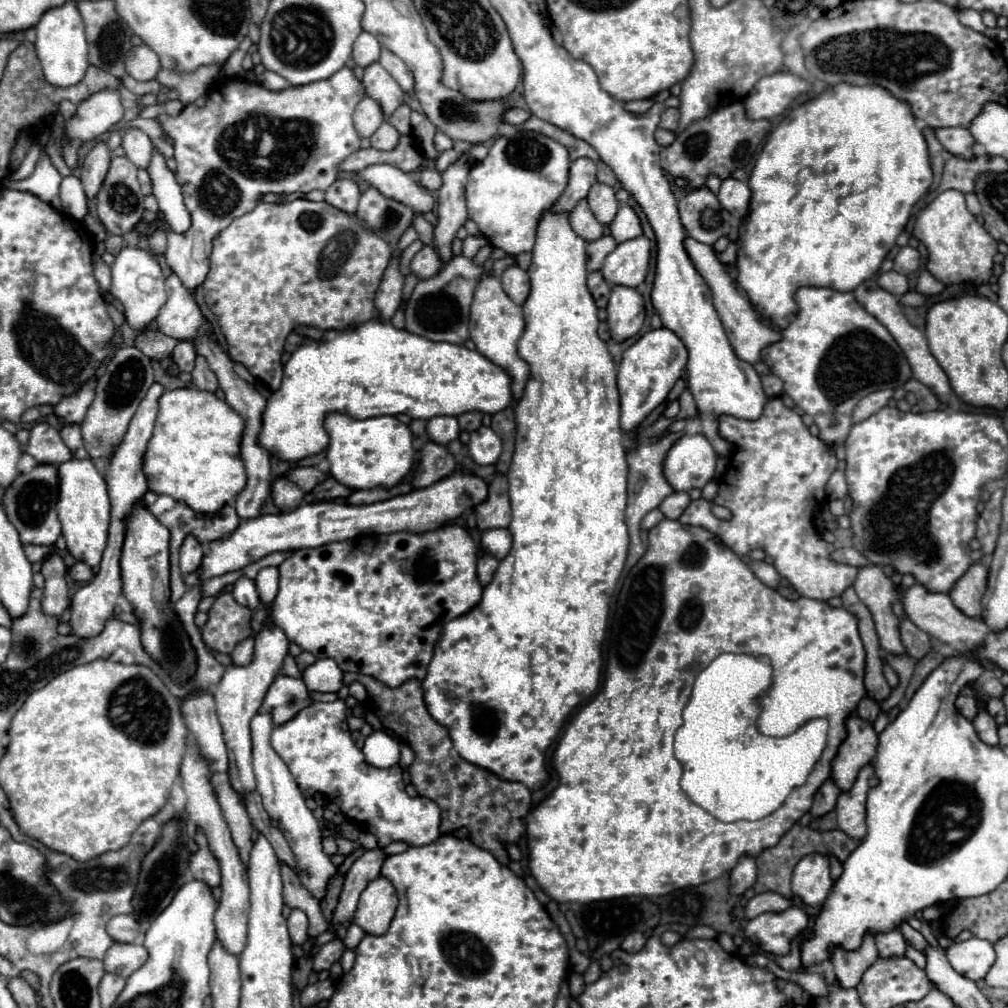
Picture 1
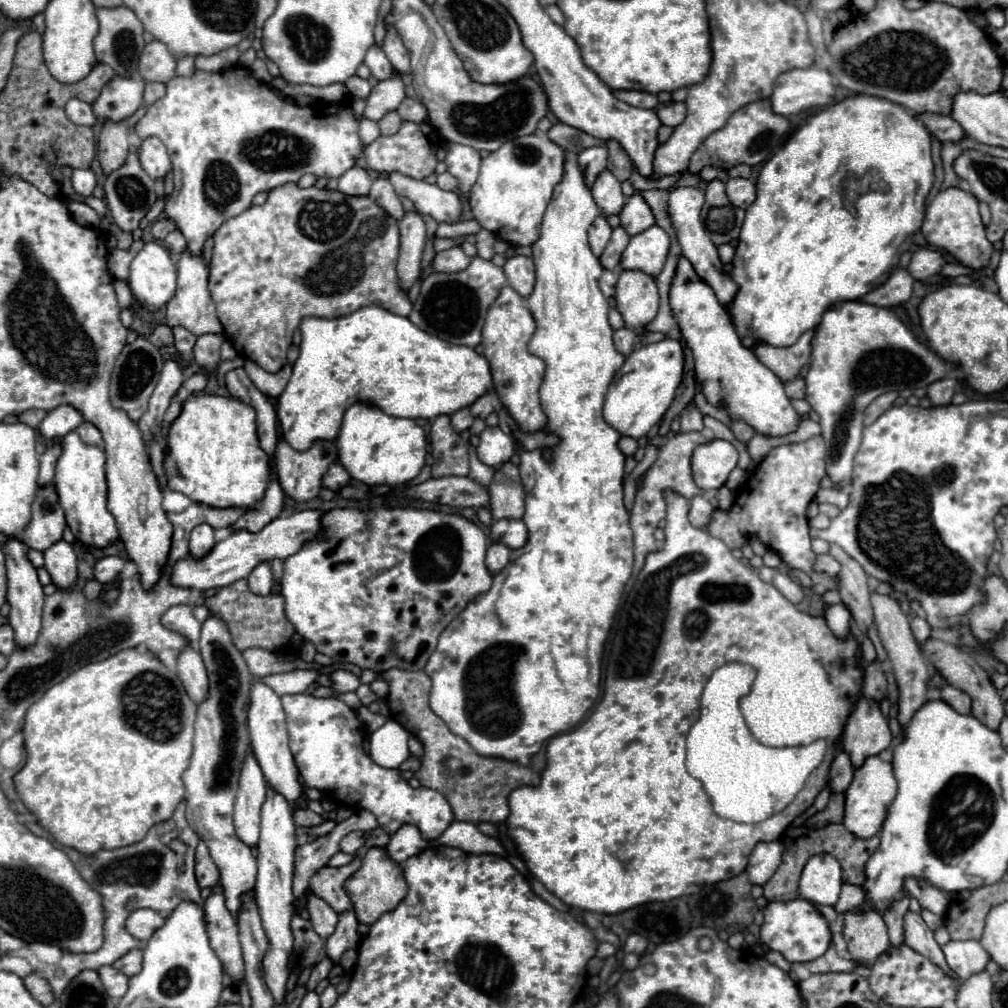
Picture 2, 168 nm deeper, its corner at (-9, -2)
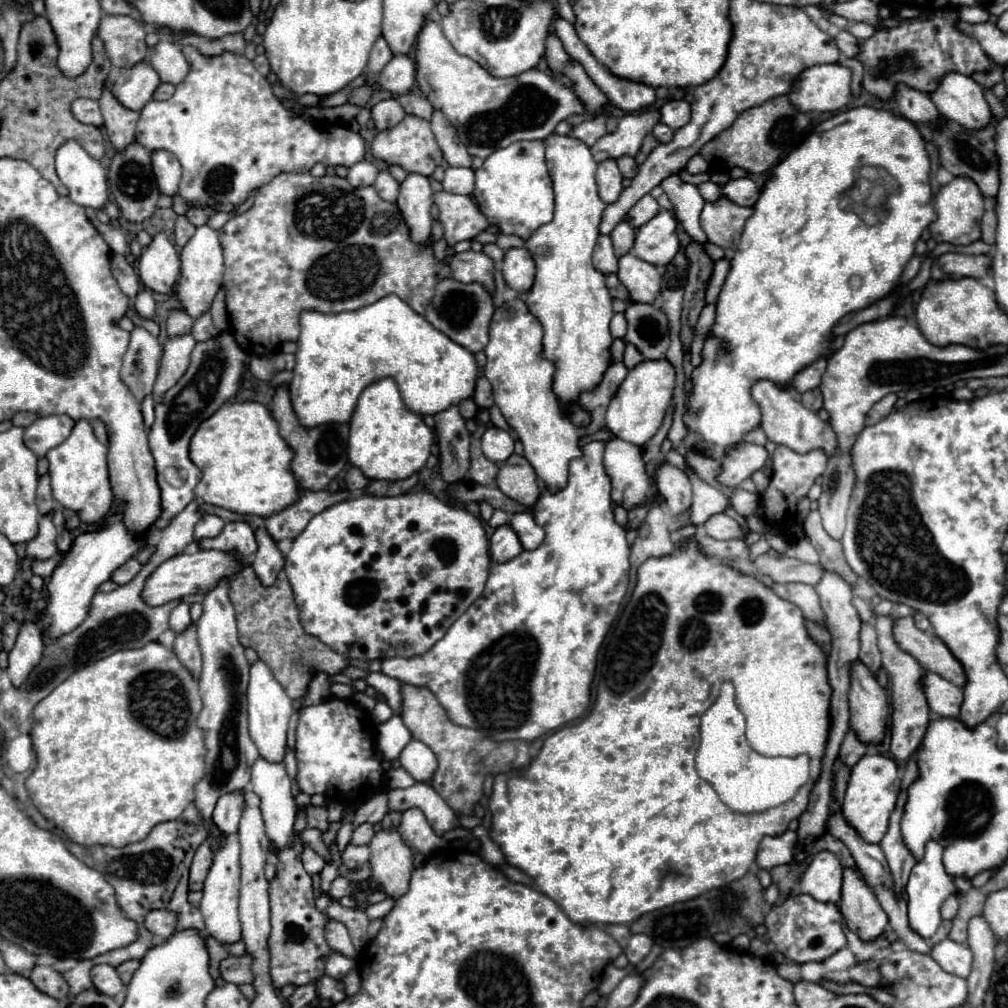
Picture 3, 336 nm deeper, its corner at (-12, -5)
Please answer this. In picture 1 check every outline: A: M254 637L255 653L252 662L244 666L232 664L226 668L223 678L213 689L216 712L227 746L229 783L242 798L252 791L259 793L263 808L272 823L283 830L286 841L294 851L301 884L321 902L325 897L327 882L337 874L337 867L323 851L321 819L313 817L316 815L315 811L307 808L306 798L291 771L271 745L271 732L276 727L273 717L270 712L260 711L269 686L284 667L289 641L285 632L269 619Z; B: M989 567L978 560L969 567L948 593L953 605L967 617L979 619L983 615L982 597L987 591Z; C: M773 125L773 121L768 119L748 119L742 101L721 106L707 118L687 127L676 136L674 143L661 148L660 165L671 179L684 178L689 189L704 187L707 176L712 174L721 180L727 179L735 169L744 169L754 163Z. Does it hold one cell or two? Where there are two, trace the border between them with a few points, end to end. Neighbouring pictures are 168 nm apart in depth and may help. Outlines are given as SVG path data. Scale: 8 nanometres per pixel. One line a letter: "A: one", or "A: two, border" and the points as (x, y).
A: two, border (259, 711), (249, 721), (251, 765), (256, 790)
B: one
C: one

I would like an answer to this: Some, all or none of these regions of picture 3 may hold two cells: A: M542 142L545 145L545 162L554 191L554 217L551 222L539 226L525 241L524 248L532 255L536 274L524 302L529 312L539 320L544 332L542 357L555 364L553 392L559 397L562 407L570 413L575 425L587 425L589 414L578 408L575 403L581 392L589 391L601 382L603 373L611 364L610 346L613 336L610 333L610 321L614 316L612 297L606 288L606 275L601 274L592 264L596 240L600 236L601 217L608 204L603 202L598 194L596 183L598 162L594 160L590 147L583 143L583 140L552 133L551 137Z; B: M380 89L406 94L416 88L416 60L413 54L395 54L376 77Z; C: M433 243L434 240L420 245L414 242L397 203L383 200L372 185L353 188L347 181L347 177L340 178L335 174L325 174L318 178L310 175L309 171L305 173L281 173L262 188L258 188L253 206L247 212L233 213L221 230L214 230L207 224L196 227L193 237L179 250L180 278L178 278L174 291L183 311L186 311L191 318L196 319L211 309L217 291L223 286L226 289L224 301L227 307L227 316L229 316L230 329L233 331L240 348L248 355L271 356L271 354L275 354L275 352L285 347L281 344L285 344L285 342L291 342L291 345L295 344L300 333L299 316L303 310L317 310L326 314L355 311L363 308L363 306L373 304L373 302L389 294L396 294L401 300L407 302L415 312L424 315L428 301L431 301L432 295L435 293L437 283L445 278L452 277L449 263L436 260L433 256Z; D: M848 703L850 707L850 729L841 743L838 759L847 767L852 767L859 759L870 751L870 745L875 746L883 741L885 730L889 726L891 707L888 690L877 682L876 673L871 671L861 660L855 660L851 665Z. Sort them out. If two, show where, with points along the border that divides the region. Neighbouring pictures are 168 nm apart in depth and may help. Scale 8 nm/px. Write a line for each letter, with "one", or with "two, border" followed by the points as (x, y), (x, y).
A: one
B: one
C: two, border (219, 231), (218, 240), (222, 246), (223, 253), (222, 285)
D: two, border (850, 729), (859, 738), (869, 745)

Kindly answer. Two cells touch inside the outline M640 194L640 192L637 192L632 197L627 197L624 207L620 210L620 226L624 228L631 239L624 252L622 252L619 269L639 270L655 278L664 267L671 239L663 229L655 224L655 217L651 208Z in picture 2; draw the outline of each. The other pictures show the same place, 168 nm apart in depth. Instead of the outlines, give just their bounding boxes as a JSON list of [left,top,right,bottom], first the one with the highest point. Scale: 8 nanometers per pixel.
[[619,192,655,238],[620,224,671,277]]

